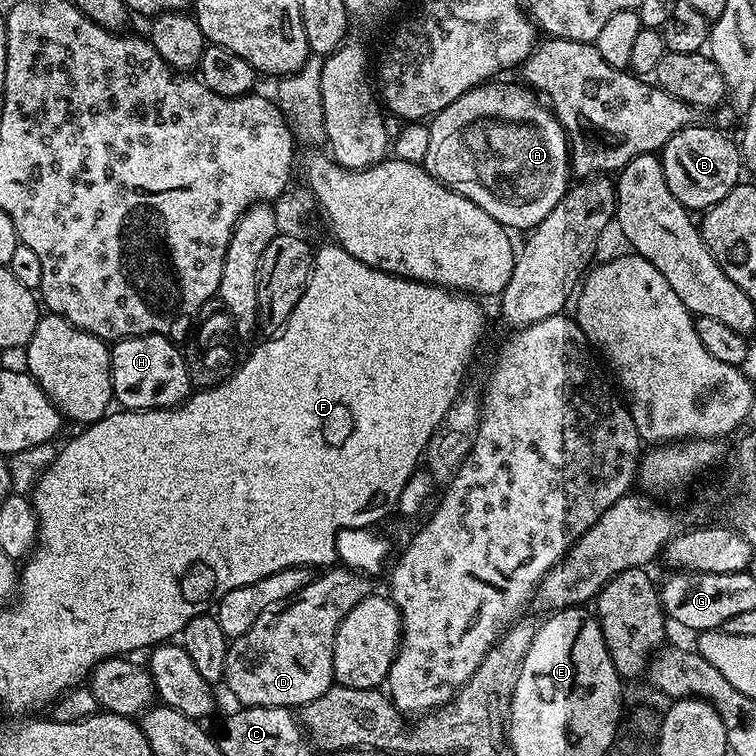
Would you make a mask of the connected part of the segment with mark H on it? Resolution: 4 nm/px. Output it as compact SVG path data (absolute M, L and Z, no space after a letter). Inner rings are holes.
M155 332L149 336L128 336L111 345L112 395L121 409L175 408L188 399L188 360L172 344L175 343L169 337Z

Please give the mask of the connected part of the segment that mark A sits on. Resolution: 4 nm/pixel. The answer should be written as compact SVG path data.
M520 82L496 83L479 84L431 117L428 124L430 146L423 167L432 176L448 172L446 187L480 206L506 229L532 230L550 214L570 187L568 136L551 108L533 89Z

